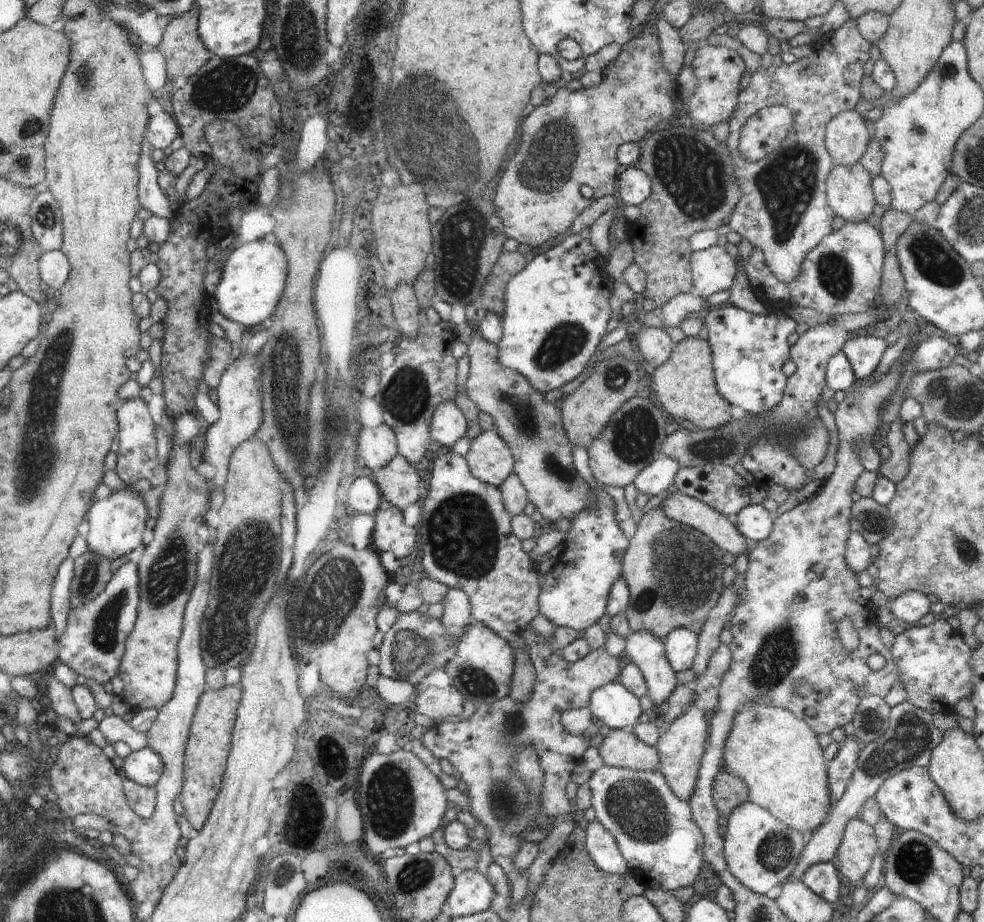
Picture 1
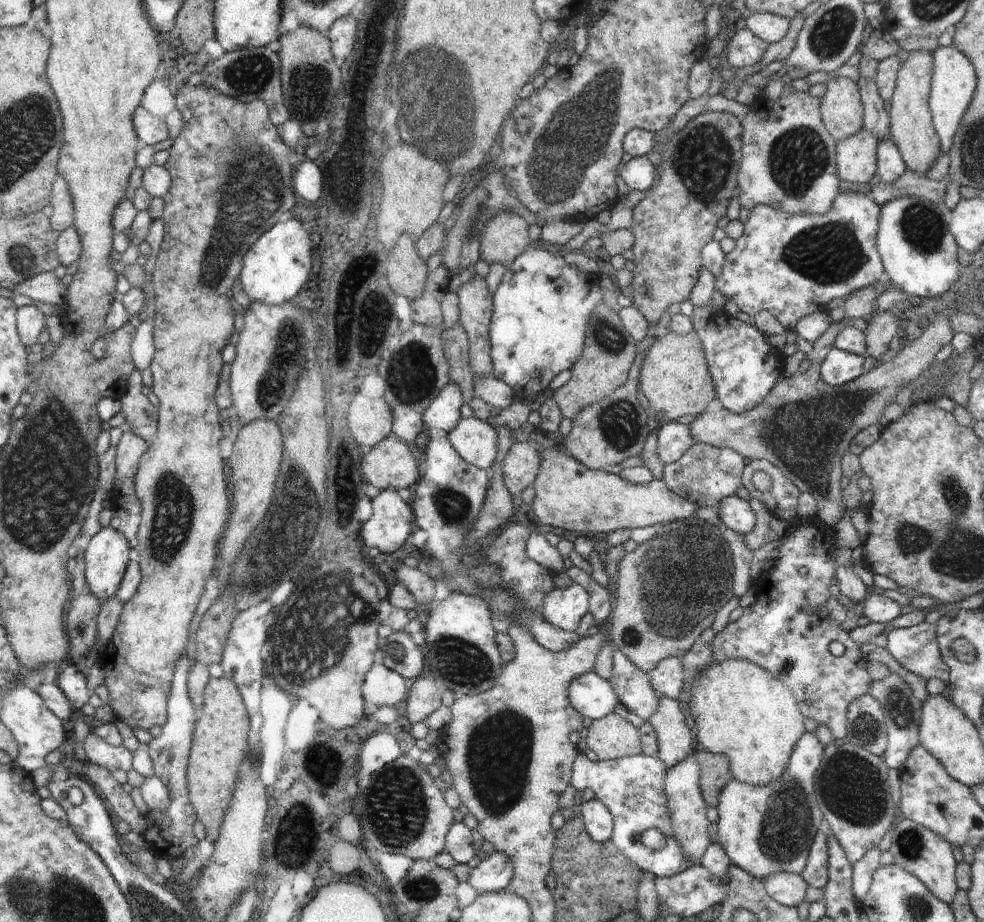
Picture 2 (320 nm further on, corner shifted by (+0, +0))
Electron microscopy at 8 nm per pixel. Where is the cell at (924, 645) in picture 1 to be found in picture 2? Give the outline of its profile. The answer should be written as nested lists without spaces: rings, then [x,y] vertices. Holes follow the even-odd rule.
[[[924,621],[913,627],[893,629],[887,638],[885,648],[902,668],[926,681],[938,678],[945,686],[948,684],[948,667],[941,657],[935,625]]]

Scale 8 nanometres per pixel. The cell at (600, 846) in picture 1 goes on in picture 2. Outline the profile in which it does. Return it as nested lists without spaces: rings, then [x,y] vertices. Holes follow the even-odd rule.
[[[598,799],[583,801],[577,808],[577,813],[582,816],[585,829],[593,841],[605,843],[610,840],[613,833],[613,816]]]

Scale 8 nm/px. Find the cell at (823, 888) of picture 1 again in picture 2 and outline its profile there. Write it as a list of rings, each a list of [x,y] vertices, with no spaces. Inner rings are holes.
[[[819,830],[814,837],[812,846],[808,851],[808,858],[801,872],[801,877],[814,888],[822,890],[828,882],[828,861],[829,861],[828,837],[822,830]]]

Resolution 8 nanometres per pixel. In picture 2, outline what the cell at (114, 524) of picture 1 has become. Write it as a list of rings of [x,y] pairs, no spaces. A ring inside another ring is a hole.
[[[106,527],[87,540],[84,549],[86,588],[104,602],[119,589],[129,563],[130,546],[121,532]]]

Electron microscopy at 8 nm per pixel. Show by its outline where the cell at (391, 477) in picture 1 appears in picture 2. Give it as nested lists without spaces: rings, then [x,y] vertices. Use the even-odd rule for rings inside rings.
[[[393,432],[361,456],[364,480],[380,491],[410,488],[420,479],[421,467],[417,460],[408,445]]]

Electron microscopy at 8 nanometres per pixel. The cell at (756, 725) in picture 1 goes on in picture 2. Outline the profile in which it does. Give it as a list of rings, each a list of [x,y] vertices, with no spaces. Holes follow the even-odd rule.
[[[744,659],[713,660],[691,682],[686,714],[695,721],[695,744],[717,755],[726,755],[733,778],[750,786],[764,786],[787,770],[793,748],[805,733],[804,717],[793,692],[767,670]]]

